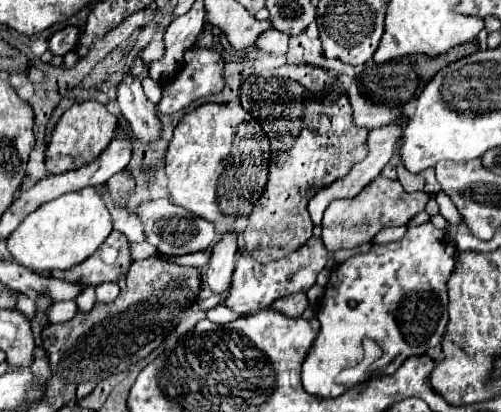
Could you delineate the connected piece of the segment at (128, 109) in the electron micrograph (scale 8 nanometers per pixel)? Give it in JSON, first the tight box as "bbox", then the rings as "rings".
{"bbox":[118,74,162,144],"rings":[[[130,74],[124,76],[118,86],[118,104],[124,118],[132,126],[134,136],[142,144],[150,144],[162,138],[162,124],[156,106],[144,96],[140,78],[132,78]]]}

